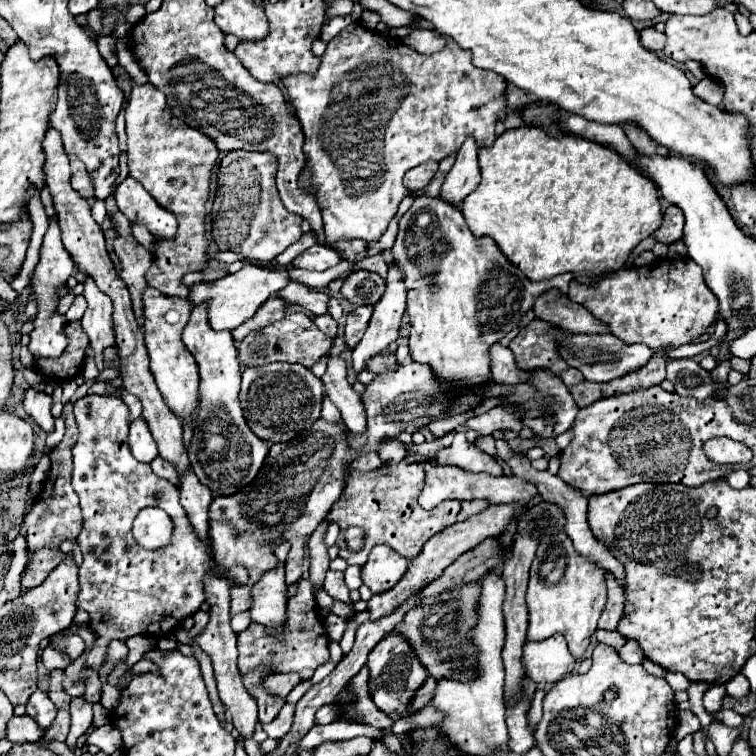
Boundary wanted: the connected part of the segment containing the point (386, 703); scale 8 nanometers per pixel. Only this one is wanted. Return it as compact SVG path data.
M388 634L386 638L382 638L368 654L366 664L370 668L372 700L386 714L402 714L408 708L408 702L418 686L422 686L422 682L428 678L428 670L424 670L422 662L418 662L416 652L412 652L412 646L408 638L404 638L404 634Z

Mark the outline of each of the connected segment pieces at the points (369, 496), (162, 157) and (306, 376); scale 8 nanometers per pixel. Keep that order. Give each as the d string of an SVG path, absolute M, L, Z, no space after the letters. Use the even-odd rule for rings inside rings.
M398 462L398 464L392 464L392 466L380 466L378 470L372 470L372 472L366 472L366 474L360 474L360 472L354 472L344 488L344 494L340 496L340 500L334 504L332 512L328 514L328 520L330 522L338 522L340 524L340 540L338 540L338 546L340 546L340 556L348 560L348 564L358 564L358 566L364 566L372 546L376 544L386 544L390 548L394 548L398 554L402 554L404 558L412 560L424 546L424 542L434 536L436 532L444 530L446 526L452 526L456 522L456 514L460 512L460 500L444 500L440 502L436 508L432 510L424 510L420 508L418 504L418 496L424 488L424 466L420 466L418 462ZM348 526L360 526L366 536L364 536L364 546L362 550L358 552L348 552L346 544L342 542L342 534L348 530Z
M130 80L130 86L132 86L132 92L130 92L128 108L126 108L126 134L128 134L126 154L128 154L130 176L138 180L156 198L156 202L160 202L160 206L174 212L178 220L178 234L174 242L156 240L156 258L150 270L146 272L146 280L148 280L148 286L160 290L162 294L186 298L188 286L182 284L182 276L186 272L202 270L208 260L208 238L204 234L204 216L206 216L204 204L210 196L210 170L214 164L218 164L220 152L214 146L214 142L200 130L188 130L186 124L172 124L174 116L168 110L166 98L152 84L136 84Z
M288 362L264 364L254 370L244 370L242 382L250 382L250 394L248 390L242 394L244 418L250 430L266 442L272 442L272 444L288 442L300 430L308 430L310 424L320 418L324 384L304 366L296 366Z

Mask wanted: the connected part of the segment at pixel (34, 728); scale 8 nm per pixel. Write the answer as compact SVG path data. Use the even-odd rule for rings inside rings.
M28 714L12 716L6 726L6 738L10 742L36 742L38 738L42 738L42 730Z

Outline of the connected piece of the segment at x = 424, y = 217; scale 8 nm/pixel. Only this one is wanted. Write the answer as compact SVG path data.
M420 194L414 198L410 210L398 222L398 236L390 252L396 266L406 276L404 284L408 288L406 312L410 316L412 360L430 364L438 378L450 380L454 386L478 392L490 378L488 348L518 326L520 318L534 306L536 298L550 290L548 280L528 280L512 262L508 262L508 258L504 258L492 238L476 238L470 232L460 208L452 206L452 202L444 202L440 196Z

